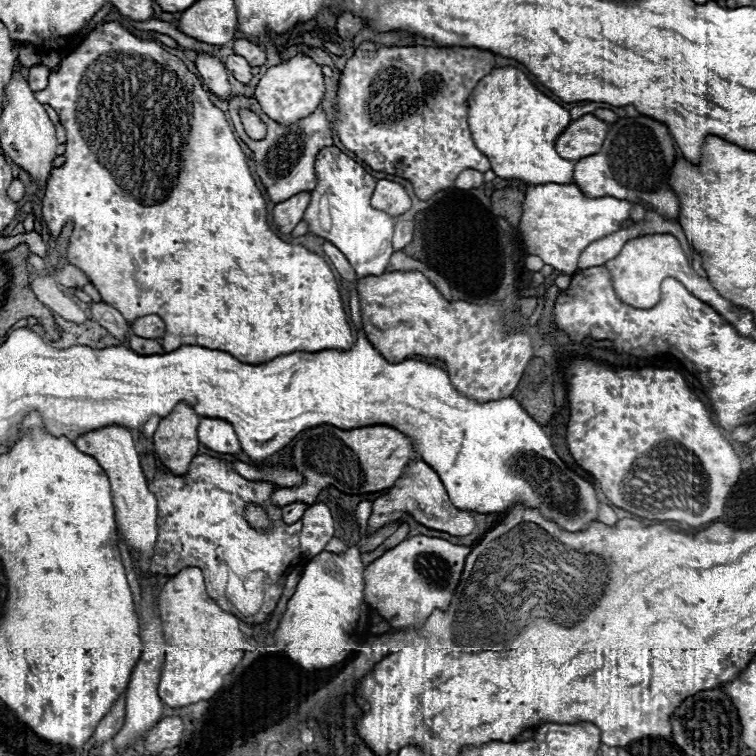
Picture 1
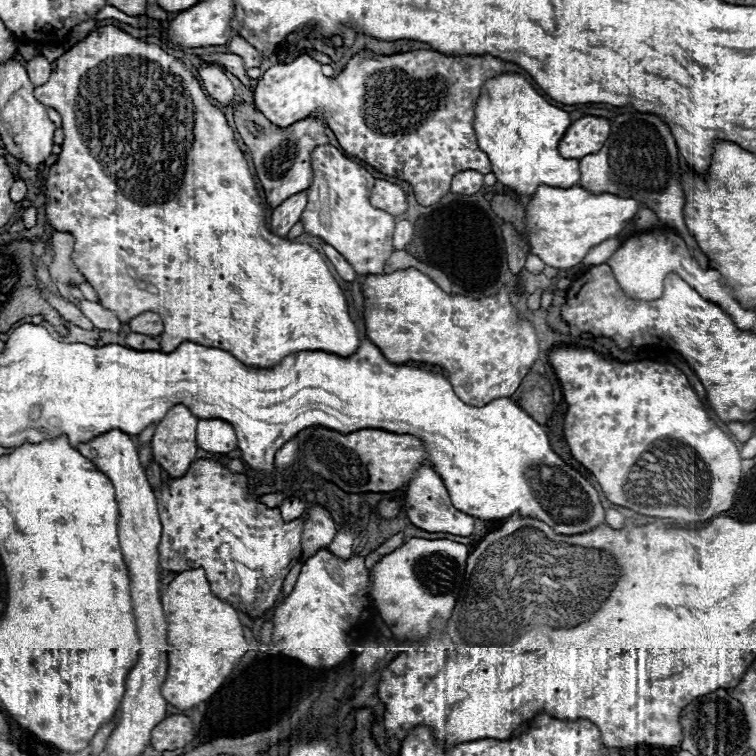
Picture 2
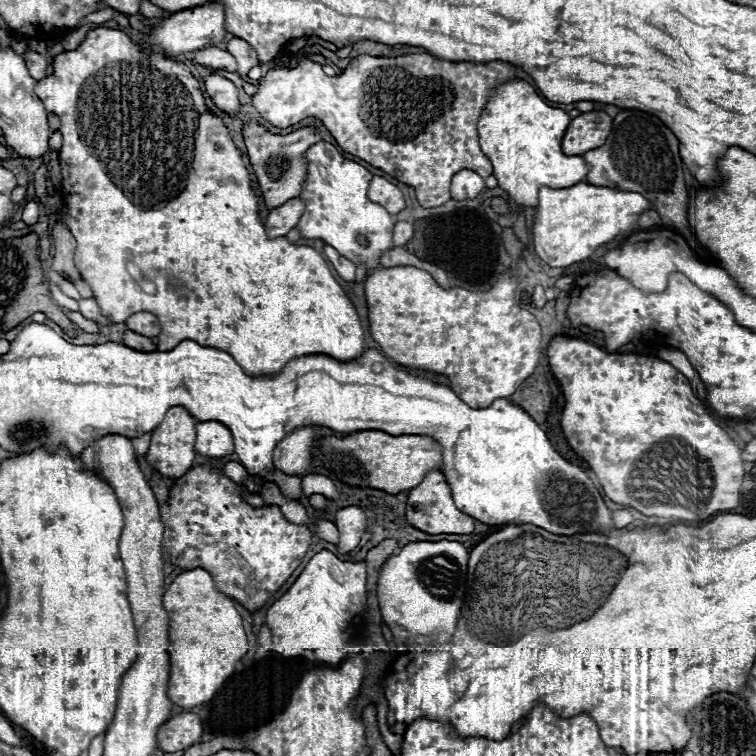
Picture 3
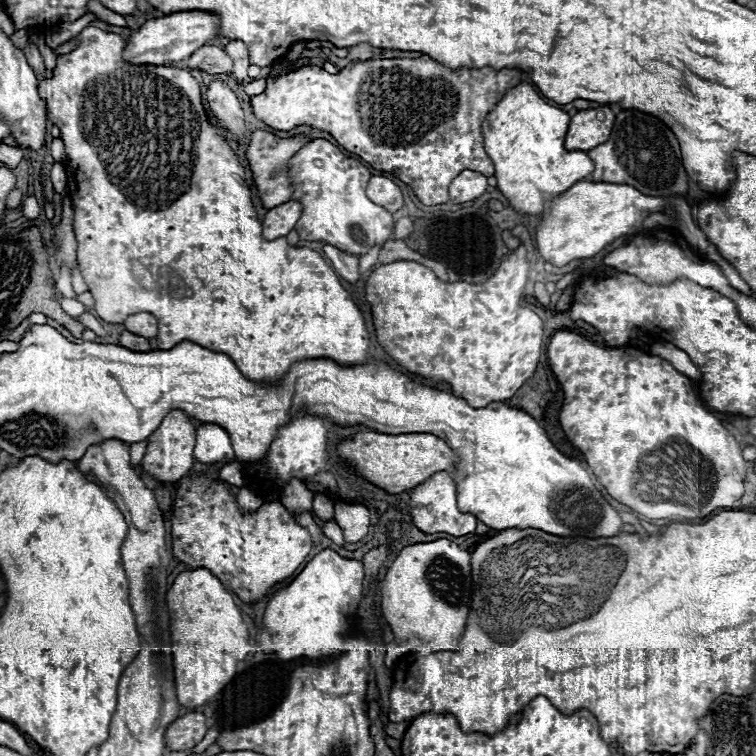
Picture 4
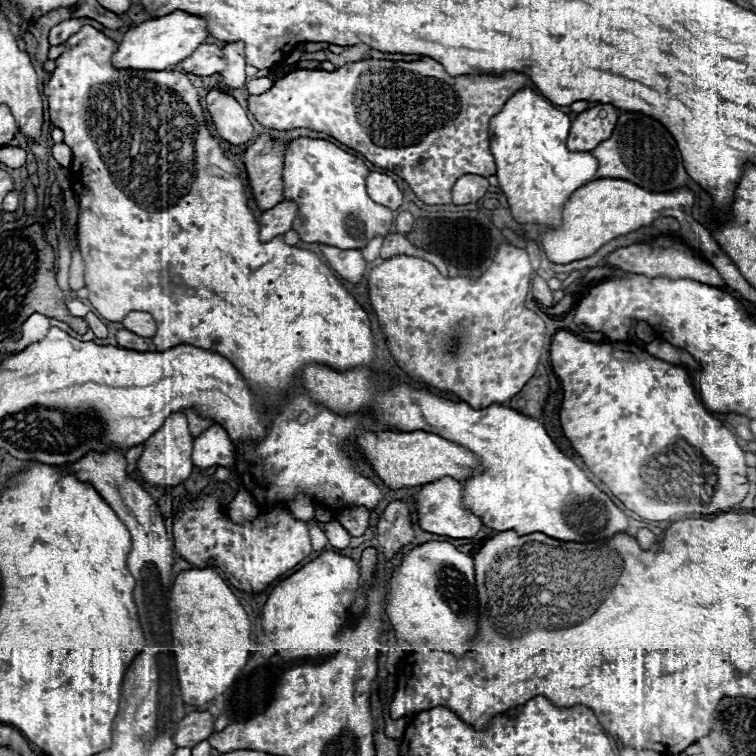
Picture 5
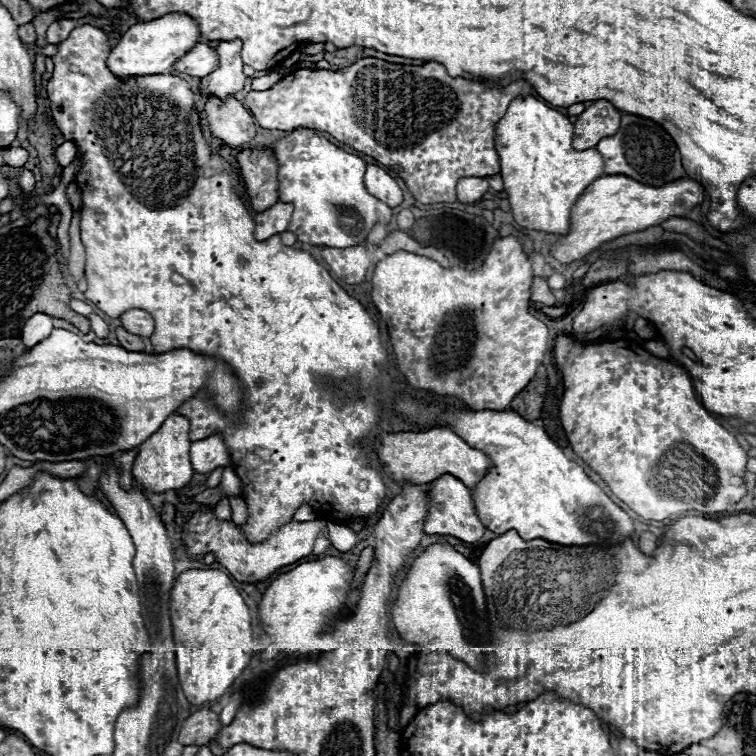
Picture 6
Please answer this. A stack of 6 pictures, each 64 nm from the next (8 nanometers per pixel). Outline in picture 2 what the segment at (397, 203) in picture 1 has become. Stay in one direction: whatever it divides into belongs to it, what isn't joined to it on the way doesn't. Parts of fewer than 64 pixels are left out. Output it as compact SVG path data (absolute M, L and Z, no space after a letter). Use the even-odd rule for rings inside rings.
M376 180L372 194L370 194L370 202L372 202L372 206L386 210L392 216L404 214L406 208L408 208L406 192L400 186L386 182L386 180Z

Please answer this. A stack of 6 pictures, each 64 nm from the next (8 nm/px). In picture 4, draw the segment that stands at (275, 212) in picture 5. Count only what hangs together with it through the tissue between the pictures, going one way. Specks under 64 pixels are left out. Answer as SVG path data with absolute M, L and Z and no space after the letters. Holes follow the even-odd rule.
M290 200L286 204L280 204L272 210L268 210L264 218L264 238L276 240L286 236L302 216L302 204L296 200Z

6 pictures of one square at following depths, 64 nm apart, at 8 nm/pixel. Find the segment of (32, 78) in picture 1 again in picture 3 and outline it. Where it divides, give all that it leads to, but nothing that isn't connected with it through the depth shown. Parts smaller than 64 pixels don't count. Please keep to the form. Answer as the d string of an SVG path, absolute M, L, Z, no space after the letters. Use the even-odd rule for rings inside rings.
M26 52L24 54L24 60L26 60L26 66L28 66L30 76L34 80L42 80L42 78L48 76L48 72L46 72L48 64L46 64L46 58L44 56L40 56L38 52Z

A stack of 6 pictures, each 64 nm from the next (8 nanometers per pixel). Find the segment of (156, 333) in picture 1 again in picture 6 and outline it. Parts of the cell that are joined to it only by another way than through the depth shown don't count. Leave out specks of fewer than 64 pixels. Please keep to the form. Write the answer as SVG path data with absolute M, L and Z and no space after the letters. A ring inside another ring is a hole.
M128 310L120 316L122 320L122 326L132 332L132 334L138 334L138 336L152 336L154 334L154 320L148 312L144 310Z

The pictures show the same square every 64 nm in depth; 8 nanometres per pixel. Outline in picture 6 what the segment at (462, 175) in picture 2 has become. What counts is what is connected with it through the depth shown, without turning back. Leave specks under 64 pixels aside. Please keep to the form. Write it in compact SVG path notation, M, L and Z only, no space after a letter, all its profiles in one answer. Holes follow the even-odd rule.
M460 178L456 186L456 198L462 204L474 204L482 200L482 196L488 192L488 180L486 178Z

